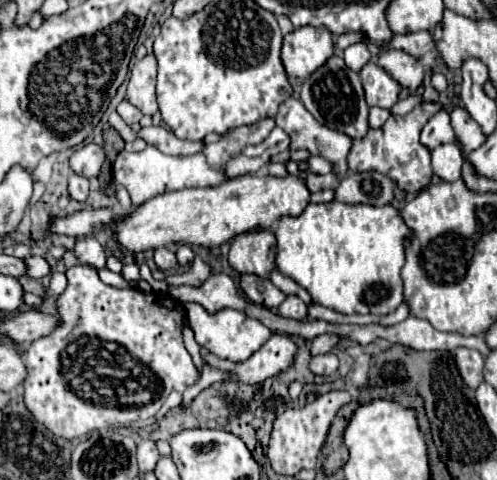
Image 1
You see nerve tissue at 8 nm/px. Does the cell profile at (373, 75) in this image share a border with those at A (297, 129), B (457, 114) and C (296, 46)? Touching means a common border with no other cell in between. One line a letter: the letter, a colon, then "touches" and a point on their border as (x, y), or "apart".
A: apart
B: apart
C: apart

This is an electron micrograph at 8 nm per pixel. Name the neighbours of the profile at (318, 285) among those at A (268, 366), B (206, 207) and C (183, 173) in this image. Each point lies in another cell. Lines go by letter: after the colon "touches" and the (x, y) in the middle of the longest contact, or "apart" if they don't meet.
A: apart
B: touches (291, 215)
C: apart

